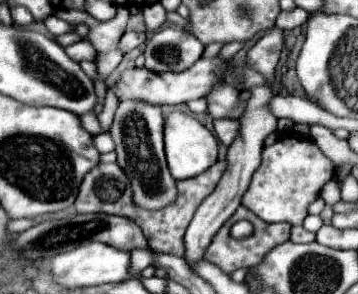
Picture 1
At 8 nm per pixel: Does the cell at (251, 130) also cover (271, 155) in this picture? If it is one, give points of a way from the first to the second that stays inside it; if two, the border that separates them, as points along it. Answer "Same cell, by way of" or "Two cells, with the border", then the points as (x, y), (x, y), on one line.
Two cells, with the border (241, 205), (242, 196), (244, 196), (246, 190), (249, 188), (254, 172), (260, 167), (260, 164), (262, 163), (262, 150), (264, 150), (265, 146)

